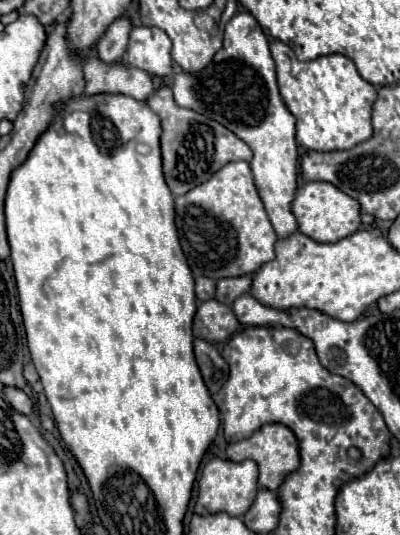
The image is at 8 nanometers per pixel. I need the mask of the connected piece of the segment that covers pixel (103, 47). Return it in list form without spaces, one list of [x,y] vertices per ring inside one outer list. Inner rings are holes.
[[[124,16],[110,24],[110,28],[104,32],[104,36],[98,42],[98,58],[102,62],[120,62],[124,58],[130,28],[132,28],[130,20]]]

